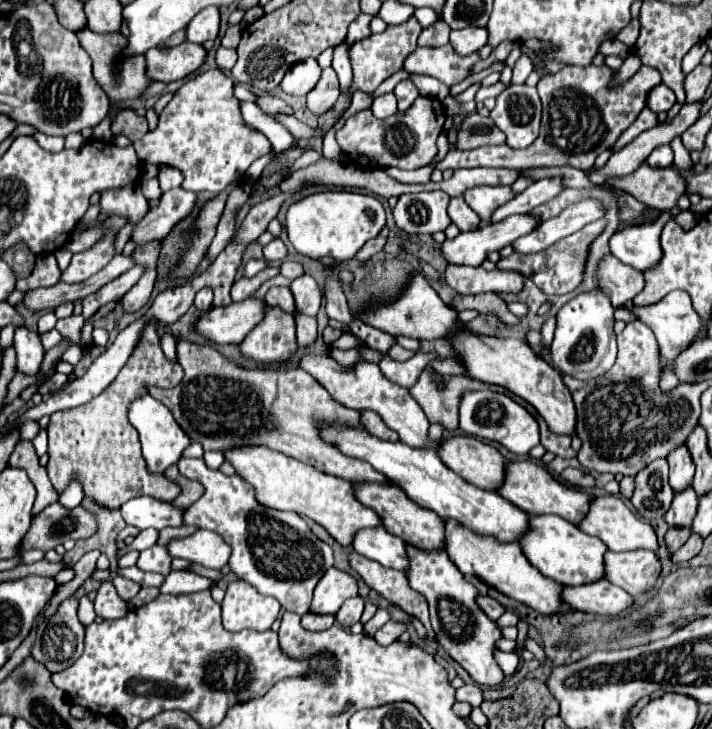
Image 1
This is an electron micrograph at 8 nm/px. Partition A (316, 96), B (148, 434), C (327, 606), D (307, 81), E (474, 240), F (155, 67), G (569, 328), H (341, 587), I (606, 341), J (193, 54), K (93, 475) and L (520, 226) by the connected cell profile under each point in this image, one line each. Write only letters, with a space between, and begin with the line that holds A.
A
B
C H
D
E L
F J
G I
K

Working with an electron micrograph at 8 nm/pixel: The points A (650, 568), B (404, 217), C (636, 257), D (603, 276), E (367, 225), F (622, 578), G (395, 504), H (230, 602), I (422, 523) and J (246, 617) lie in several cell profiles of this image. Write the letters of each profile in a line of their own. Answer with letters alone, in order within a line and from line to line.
A F
B
C
D
E
G I
H J

